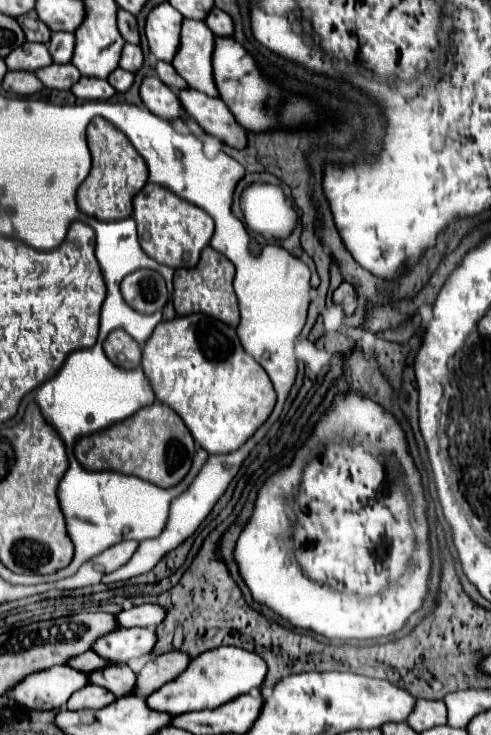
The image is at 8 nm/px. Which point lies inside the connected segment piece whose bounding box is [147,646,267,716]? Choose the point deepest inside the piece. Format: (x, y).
(216, 676)

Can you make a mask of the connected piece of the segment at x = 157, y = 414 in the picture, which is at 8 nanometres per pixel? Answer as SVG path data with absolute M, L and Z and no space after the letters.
M155 402L107 430L81 438L75 446L75 456L87 470L113 470L137 476L159 488L171 488L187 476L195 456L195 440L177 412Z

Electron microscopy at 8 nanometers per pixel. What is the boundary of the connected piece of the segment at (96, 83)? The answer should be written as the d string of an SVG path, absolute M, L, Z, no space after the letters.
M81 78L71 92L83 100L109 100L115 94L115 88L101 78Z

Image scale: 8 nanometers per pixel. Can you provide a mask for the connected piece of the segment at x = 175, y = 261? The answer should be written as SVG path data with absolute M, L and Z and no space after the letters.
M145 184L133 200L133 218L139 230L139 244L147 256L171 268L193 268L201 250L213 236L213 218L195 204L179 198L159 184Z

